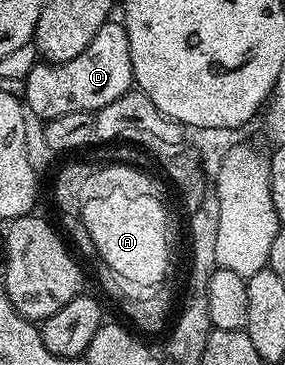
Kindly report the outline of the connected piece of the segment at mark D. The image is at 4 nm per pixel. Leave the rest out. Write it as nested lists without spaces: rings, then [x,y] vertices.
[[[111,19],[105,21],[96,31],[92,43],[76,55],[76,59],[68,59],[61,63],[35,63],[25,77],[26,91],[24,104],[31,114],[42,117],[43,122],[56,119],[60,115],[69,113],[94,113],[102,109],[112,99],[120,99],[120,95],[131,92],[135,84],[134,72],[132,71],[132,55],[128,47],[128,35],[126,26],[121,20]]]

